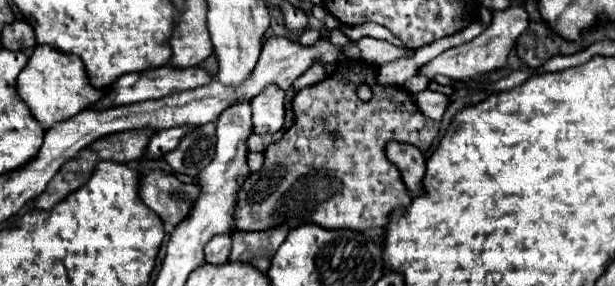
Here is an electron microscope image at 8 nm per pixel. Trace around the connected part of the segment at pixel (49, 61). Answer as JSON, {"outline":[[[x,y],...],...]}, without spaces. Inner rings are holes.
{"outline":[[[35,46],[27,66],[17,76],[17,96],[29,106],[33,118],[41,122],[41,126],[51,128],[59,120],[67,120],[97,102],[103,96],[103,90],[95,90],[85,74],[85,66],[81,58],[75,54],[63,54],[53,46]]]}

